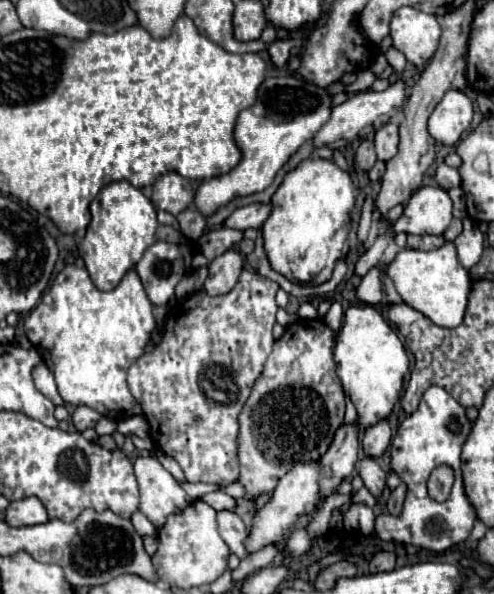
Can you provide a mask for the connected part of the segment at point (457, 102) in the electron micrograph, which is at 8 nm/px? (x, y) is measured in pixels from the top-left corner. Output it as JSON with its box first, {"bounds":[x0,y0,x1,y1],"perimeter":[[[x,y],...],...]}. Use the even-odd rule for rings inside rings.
{"bounds":[429,89,475,145],"perimeter":[[[457,89],[445,93],[445,97],[435,107],[429,117],[429,133],[437,143],[453,145],[459,141],[461,133],[471,125],[475,113],[475,101]]]}

